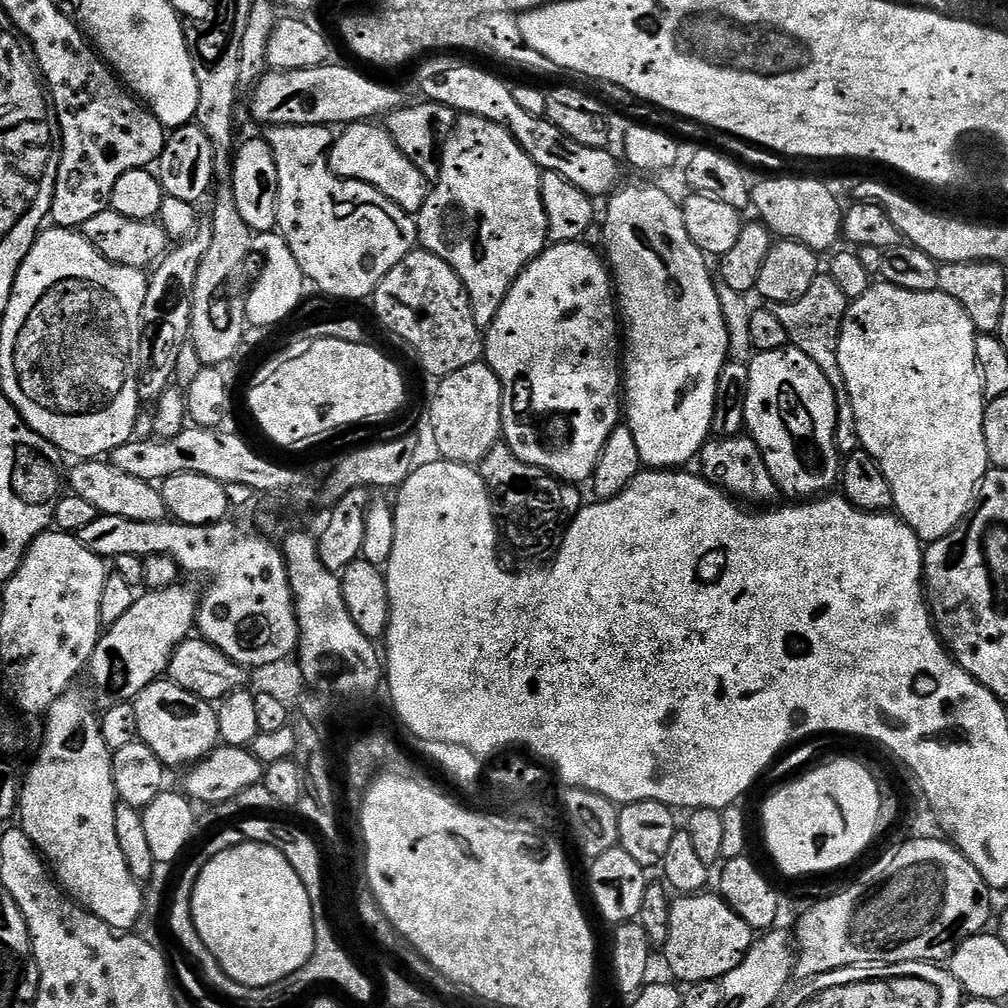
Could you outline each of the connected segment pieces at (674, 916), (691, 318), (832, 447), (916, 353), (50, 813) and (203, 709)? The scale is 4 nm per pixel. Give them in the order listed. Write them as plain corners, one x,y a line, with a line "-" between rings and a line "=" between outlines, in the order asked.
705,890
699,894
680,894
672,900
672,909
670,910
670,938
666,938
662,949
662,955
668,959
668,968
677,976
677,981
684,980
685,985
697,984
698,982
706,982
707,980
723,981
726,974
730,974
730,970
734,970
734,966
738,966
738,962
742,962
742,958
747,952
752,949
752,941
754,939
754,930
751,928
742,917
737,914
729,904
724,901
723,896
719,894
713,894
711,891
=
626,184
611,193
608,217
602,220
602,248
610,265
626,341
622,352
622,412
630,434
634,434
641,465
648,470
680,470
699,457
700,449
713,435
718,374
730,359
728,331
716,293
717,281
713,269
708,269
709,257
686,234
683,207
652,184
=
786,347
782,350
756,352
748,364
750,386
746,390
746,418
744,426
747,435
760,448
774,478
777,489
788,498
820,498
837,487
842,471
842,453
836,448
836,406
838,395
832,389
833,381
802,350
=
883,282
873,283
871,288
862,294
862,298
851,301
848,305
848,313
842,322
842,334
838,342
838,366
840,367
839,379
844,380
846,399
852,404
854,410
854,422
856,433
860,439
860,448
878,462
886,482
890,482
892,491
892,508
895,515
899,516
914,530
914,534
921,542
931,542
946,538
956,527
963,524
971,513
978,500
980,484
990,467
986,454
986,434
984,433
984,383
980,377
980,367
976,365
974,354
974,342
977,338
977,330
974,322
970,322
970,314
954,302
945,292
915,292
914,290
902,290
893,284
=
76,691
63,692
46,713
48,721
44,724
44,741
40,744
40,753
37,754
28,777
25,780
23,777
22,780
18,824
24,829
30,842
34,842
36,851
50,865
65,893
117,932
128,934
139,925
140,917
146,912
144,892
140,889
143,887
130,874
122,846
118,846
118,830
114,830
118,801
112,773
113,753
106,742
102,742
97,713
92,713
93,701
=
161,678
154,681
135,698
138,714
138,737
169,769
197,764
210,755
221,743
216,708
209,701
198,698
173,680

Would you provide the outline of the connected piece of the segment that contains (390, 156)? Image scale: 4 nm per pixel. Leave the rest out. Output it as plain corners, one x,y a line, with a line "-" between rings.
361,122
349,124
344,132
335,137
332,142
332,150
328,154
328,165
332,171
343,180
361,180
370,186
374,186
386,198
390,198
402,210
410,213
418,213
422,210
424,200
428,196
429,185
424,175
398,150
394,138
388,133
387,127
376,122

